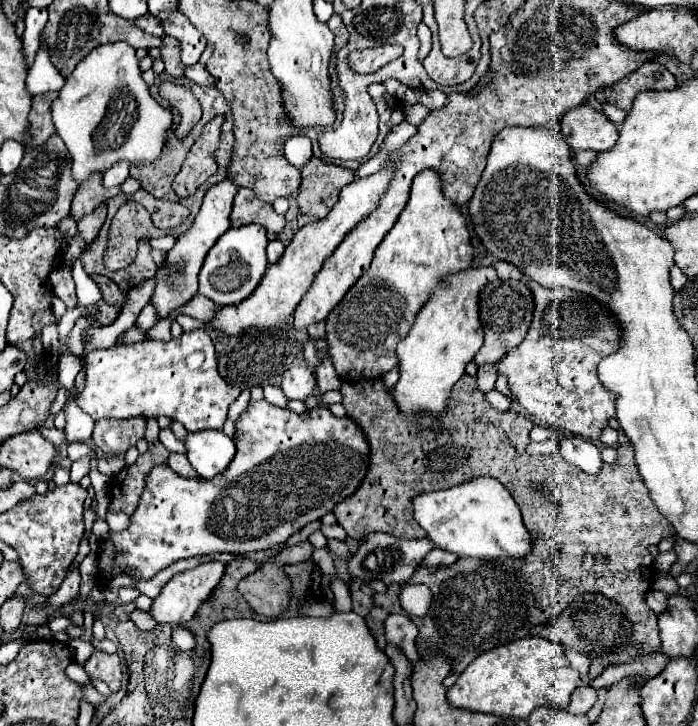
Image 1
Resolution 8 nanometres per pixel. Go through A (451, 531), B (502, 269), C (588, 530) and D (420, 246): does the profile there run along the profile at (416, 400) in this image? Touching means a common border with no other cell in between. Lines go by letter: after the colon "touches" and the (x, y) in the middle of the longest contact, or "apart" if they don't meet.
A: apart
B: touches (494, 269)
C: touches (426, 411)
D: touches (420, 309)

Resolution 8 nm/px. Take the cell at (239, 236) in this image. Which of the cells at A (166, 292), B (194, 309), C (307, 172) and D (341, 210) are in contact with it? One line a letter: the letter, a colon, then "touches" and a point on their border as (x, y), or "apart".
A: touches (204, 259)
B: touches (209, 298)
C: apart
D: touches (251, 294)

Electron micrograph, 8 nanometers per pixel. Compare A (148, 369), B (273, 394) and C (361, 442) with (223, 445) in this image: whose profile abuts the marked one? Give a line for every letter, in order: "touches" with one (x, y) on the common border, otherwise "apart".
A: touches (204, 429)
B: apart
C: touches (225, 468)

